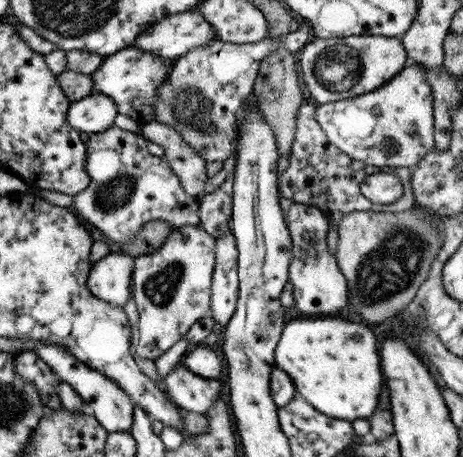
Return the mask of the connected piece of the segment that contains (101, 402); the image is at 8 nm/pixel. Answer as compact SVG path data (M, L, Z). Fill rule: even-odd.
M38 341L38 343L40 346L36 353L42 364L50 366L50 369L59 375L61 380L68 382L80 394L86 408L94 414L104 429L108 430L109 433L130 431L133 424L134 403L128 393L122 387L118 387L116 381L112 381L106 375L80 363L76 357L70 355L70 351L64 351L62 347L52 345L50 341Z

